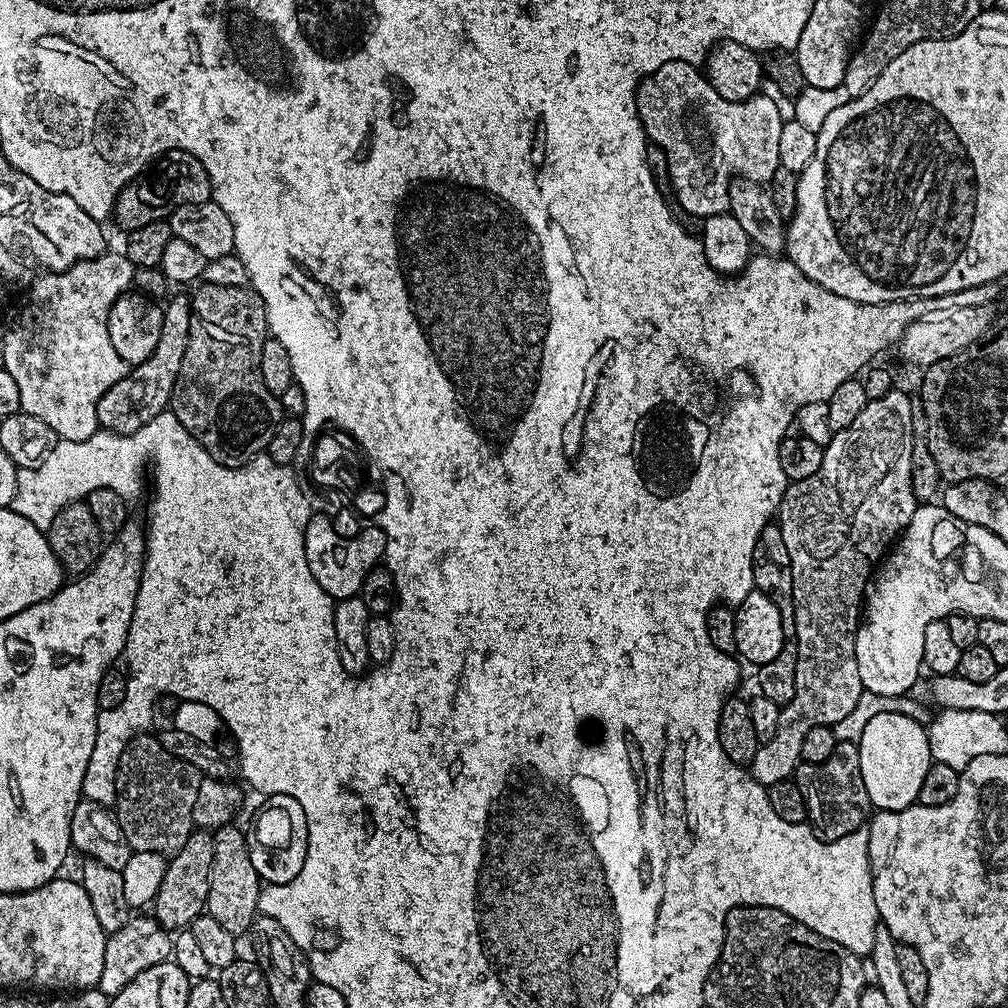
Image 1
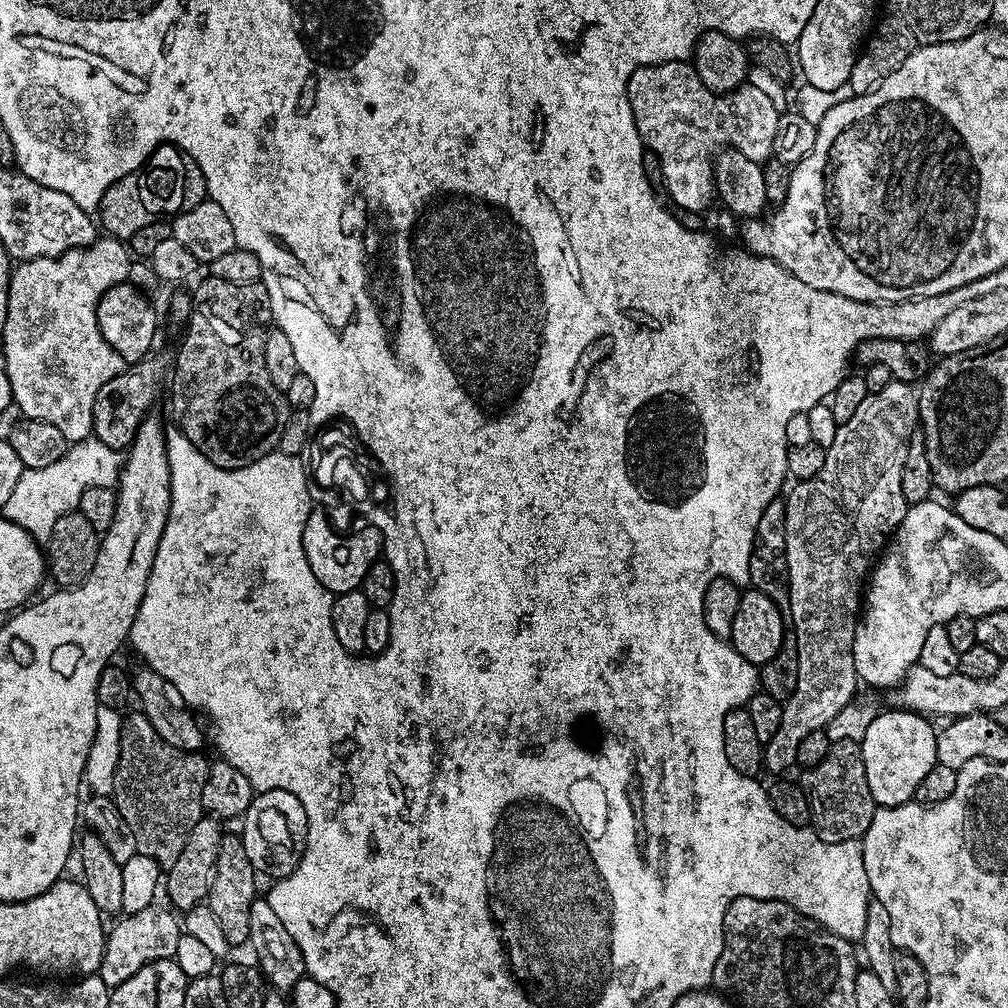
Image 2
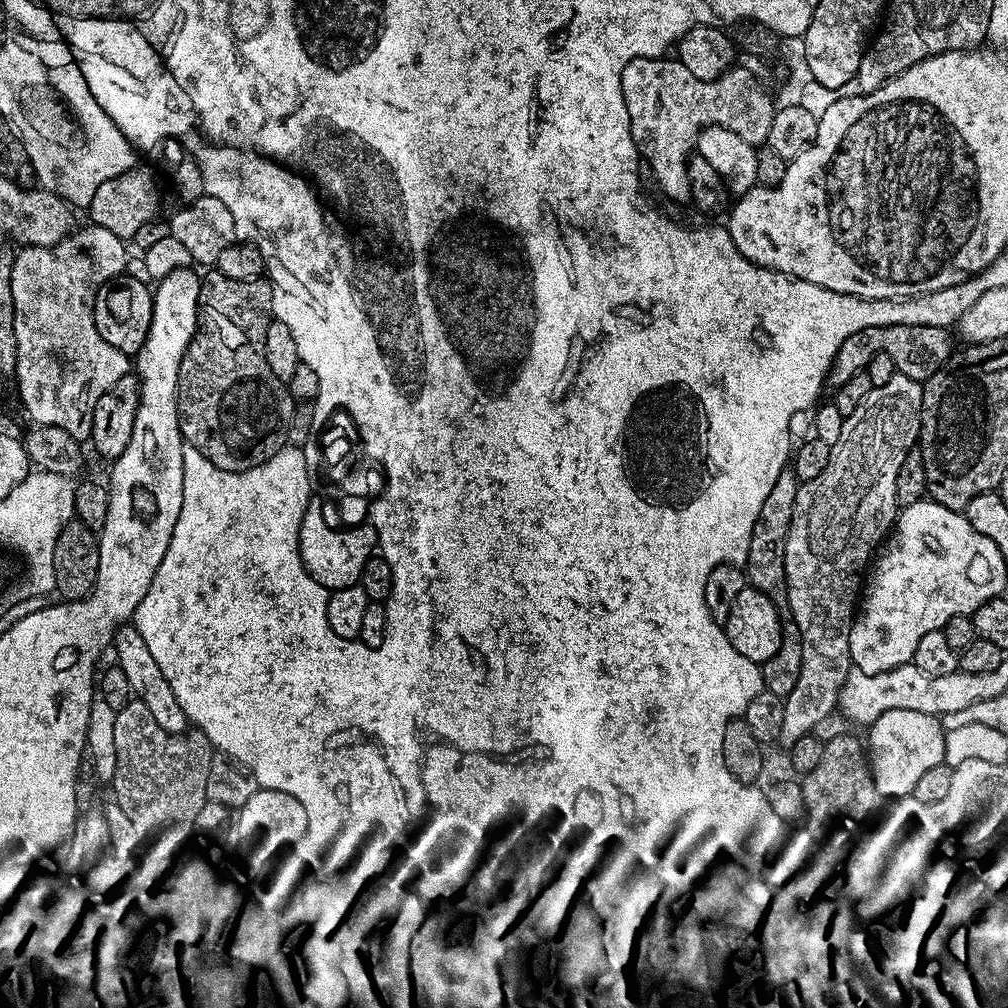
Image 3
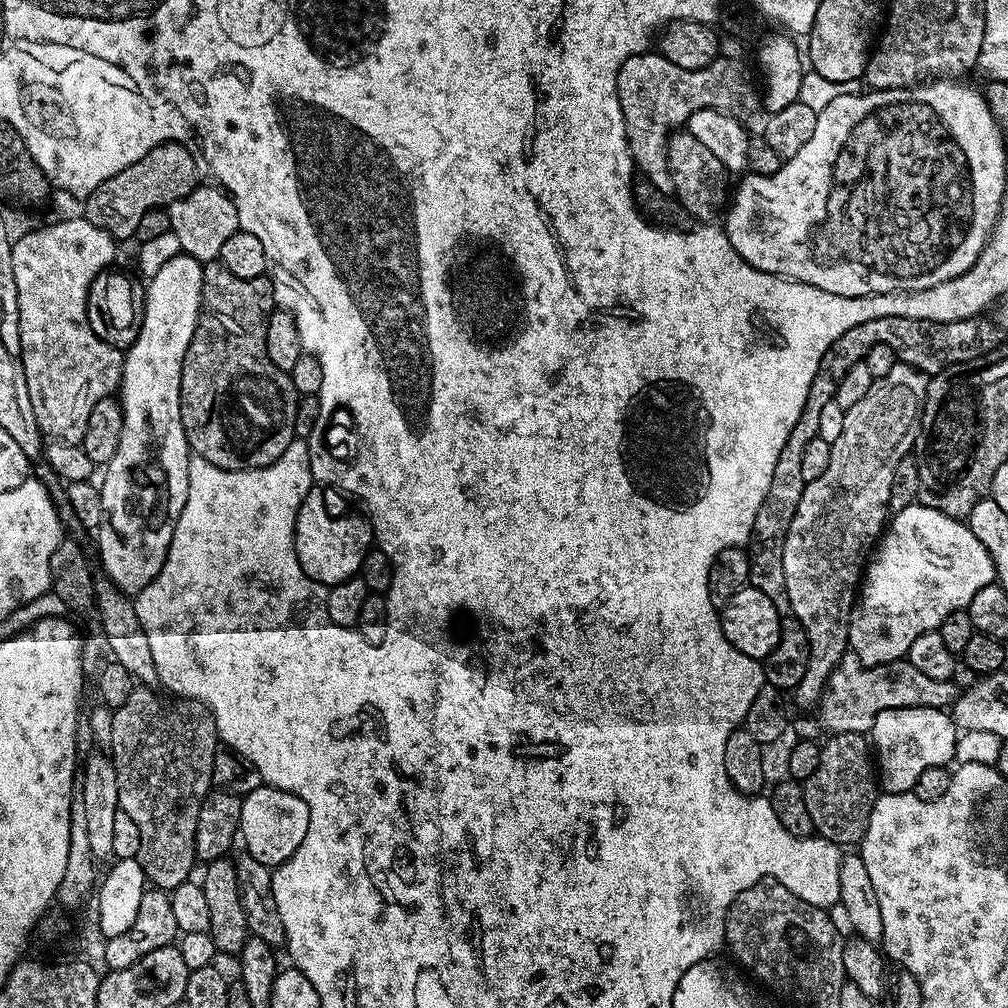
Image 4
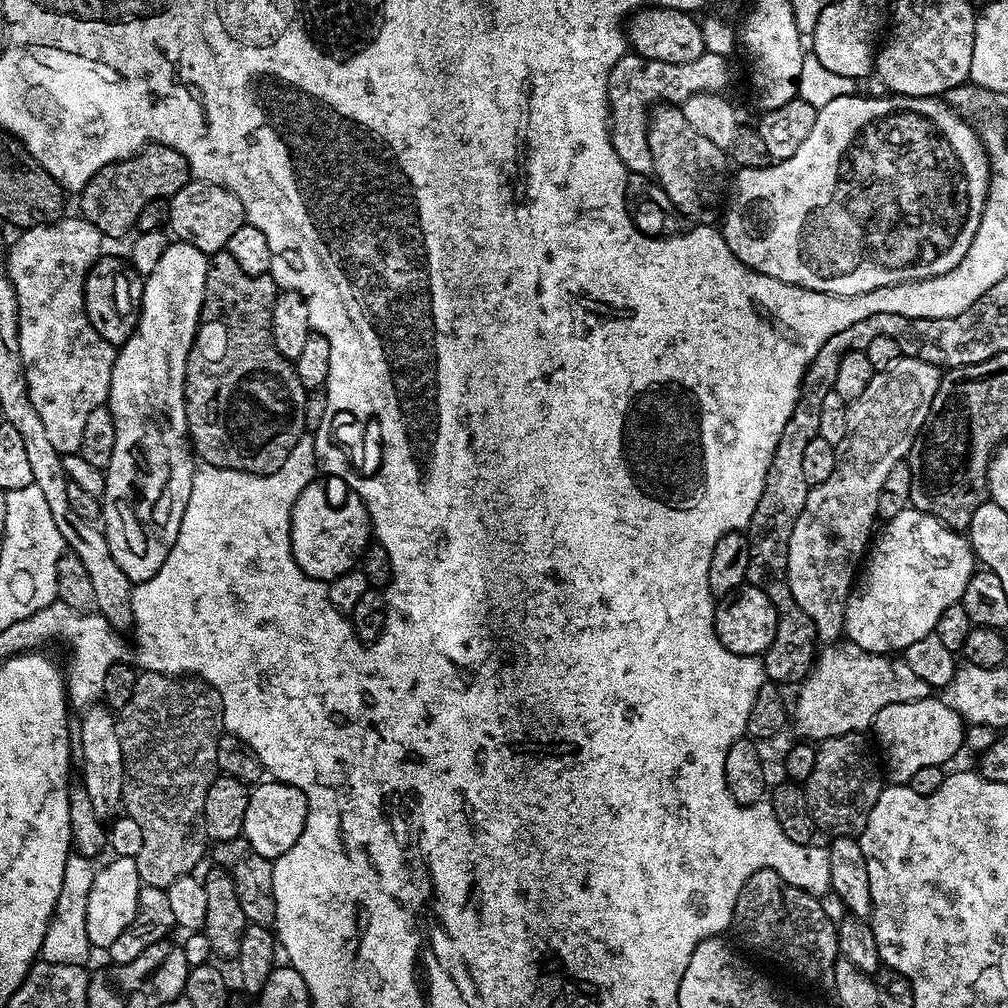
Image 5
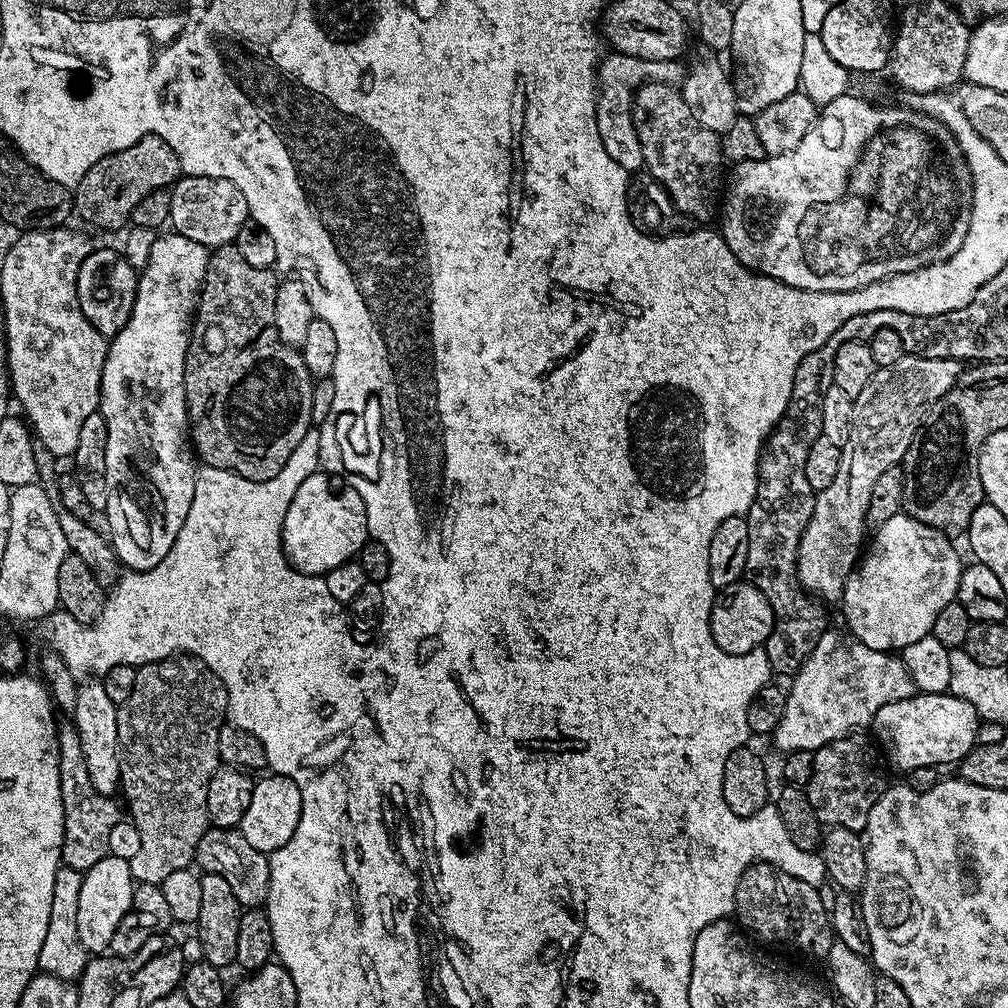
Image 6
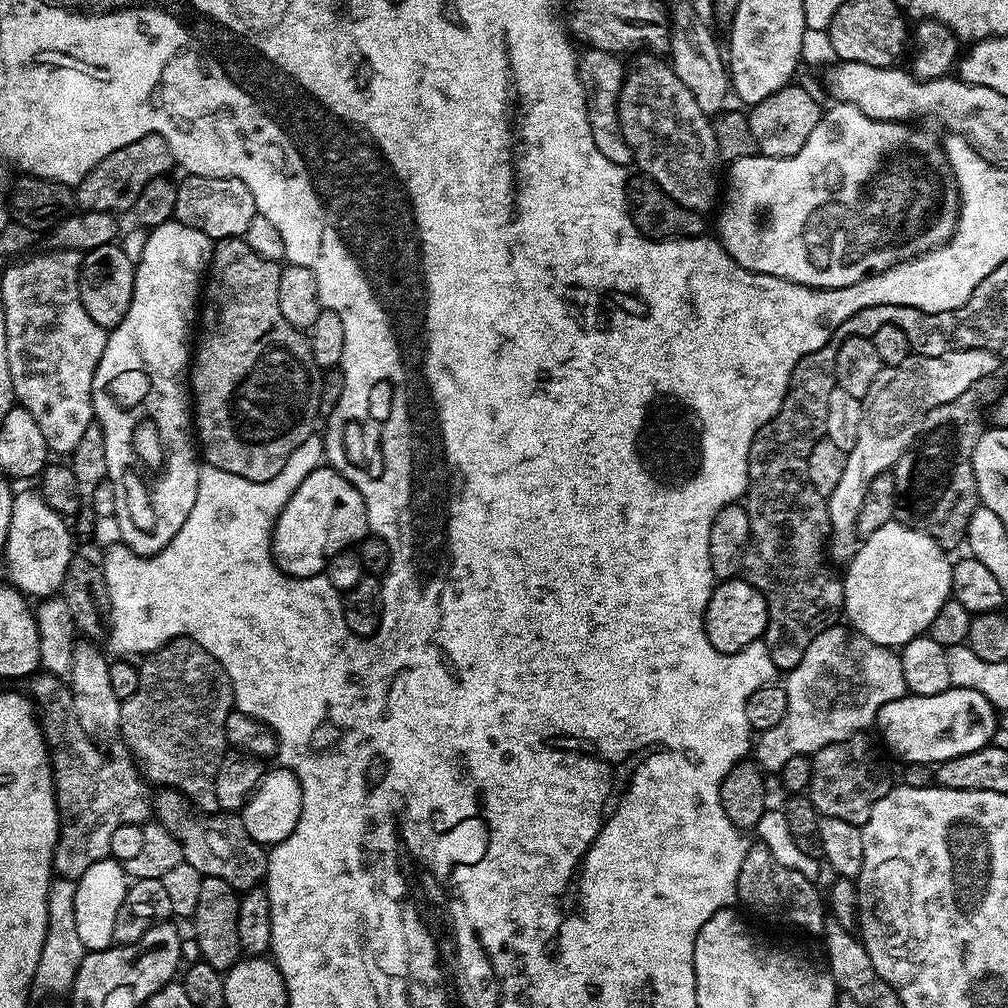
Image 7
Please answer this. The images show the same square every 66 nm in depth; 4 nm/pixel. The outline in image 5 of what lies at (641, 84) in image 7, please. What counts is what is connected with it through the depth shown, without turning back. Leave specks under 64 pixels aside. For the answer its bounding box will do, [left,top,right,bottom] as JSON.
[648,106,730,225]

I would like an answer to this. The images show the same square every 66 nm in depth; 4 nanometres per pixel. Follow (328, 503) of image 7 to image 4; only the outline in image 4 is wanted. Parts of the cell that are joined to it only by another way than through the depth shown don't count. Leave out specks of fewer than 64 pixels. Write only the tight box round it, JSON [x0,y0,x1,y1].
[296,486,374,586]

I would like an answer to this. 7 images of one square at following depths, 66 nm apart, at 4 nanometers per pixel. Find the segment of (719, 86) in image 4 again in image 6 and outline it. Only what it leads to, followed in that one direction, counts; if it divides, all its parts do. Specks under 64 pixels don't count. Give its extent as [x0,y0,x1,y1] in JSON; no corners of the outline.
[596,51,686,174]

